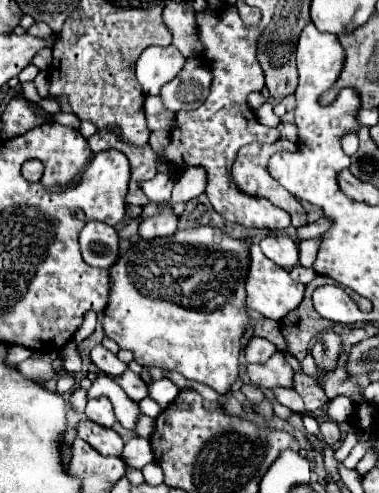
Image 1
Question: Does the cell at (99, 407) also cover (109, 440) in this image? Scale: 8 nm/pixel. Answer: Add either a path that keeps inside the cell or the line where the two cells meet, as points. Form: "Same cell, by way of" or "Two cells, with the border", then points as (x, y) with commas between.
Two cells, with the border (87, 419), (90, 419), (92, 422), (96, 422), (96, 424), (100, 424), (100, 426), (113, 428)

